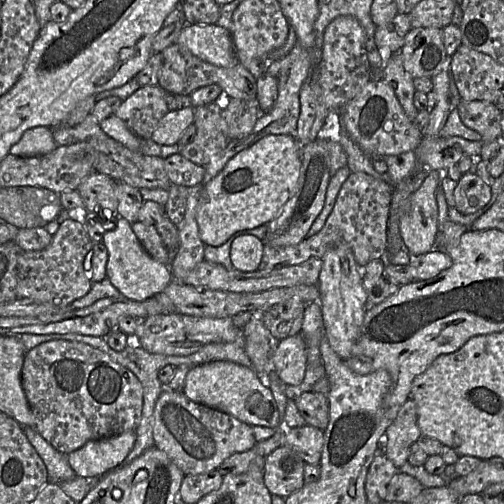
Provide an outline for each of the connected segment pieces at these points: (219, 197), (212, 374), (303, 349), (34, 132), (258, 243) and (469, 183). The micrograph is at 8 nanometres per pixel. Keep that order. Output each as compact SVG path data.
M268 135L228 161L203 190L196 213L205 245L219 247L235 233L269 224L295 192L300 173L301 148L294 136Z
M225 360L196 365L189 369L182 392L193 402L218 409L250 426L278 429L283 423L272 391L260 380L254 368Z
M301 334L279 341L271 356L273 370L286 385L303 382L307 369L307 347Z
M37 126L26 130L20 140L10 148L10 154L19 157L44 155L58 147L53 138L54 128Z
M240 235L231 244L230 257L233 266L241 272L254 272L262 261L264 242L250 235Z
M464 173L454 191L455 207L462 214L473 214L491 199L491 186L476 173Z

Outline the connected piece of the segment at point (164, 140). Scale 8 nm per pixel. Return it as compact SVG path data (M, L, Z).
M186 107L176 111L169 111L158 123L150 140L163 145L178 143L184 131L193 124L194 108Z

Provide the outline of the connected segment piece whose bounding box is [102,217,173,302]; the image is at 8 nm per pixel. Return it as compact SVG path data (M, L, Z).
M118 217L115 221L115 228L108 230L102 240L109 254L107 278L126 299L142 302L156 296L173 281L169 265L156 261L145 251L128 220Z

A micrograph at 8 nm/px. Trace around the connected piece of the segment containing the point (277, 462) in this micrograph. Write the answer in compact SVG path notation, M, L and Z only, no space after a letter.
M280 446L265 459L264 484L272 495L287 498L304 486L305 465L294 449Z

